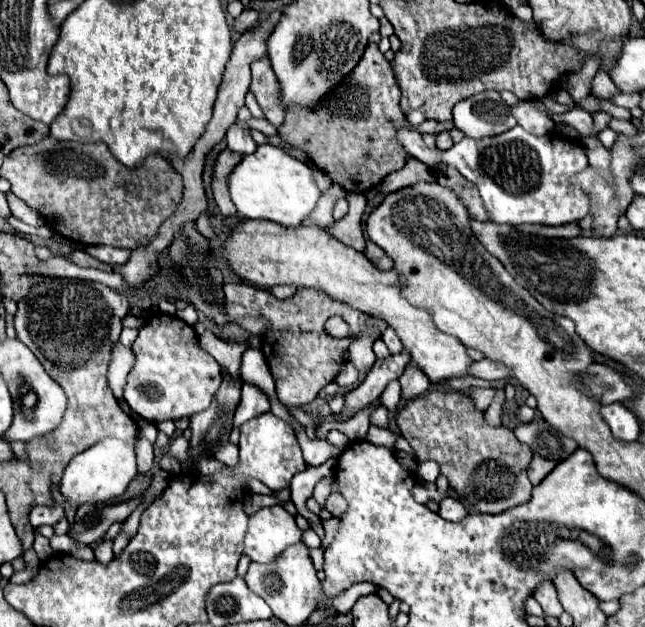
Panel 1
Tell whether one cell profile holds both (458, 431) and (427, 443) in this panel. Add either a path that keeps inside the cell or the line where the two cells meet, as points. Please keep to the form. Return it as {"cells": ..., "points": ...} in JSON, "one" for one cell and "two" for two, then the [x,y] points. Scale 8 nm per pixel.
{"cells":"one","points":[[440,438],[431,436]]}

